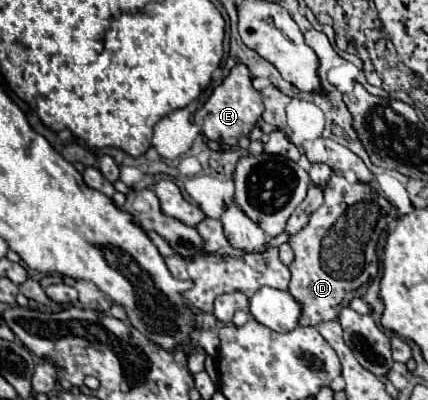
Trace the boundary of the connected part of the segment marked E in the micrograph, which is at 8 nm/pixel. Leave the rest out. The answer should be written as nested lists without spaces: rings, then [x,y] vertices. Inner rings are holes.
[[[236,65],[230,71],[230,75],[222,81],[222,85],[218,85],[212,91],[208,101],[194,113],[194,123],[202,129],[202,133],[208,139],[222,141],[226,145],[236,147],[240,137],[250,135],[250,131],[254,129],[254,125],[260,119],[262,111],[264,111],[264,105],[262,105],[260,93],[252,87],[252,79],[250,79],[248,69],[244,65]]]

